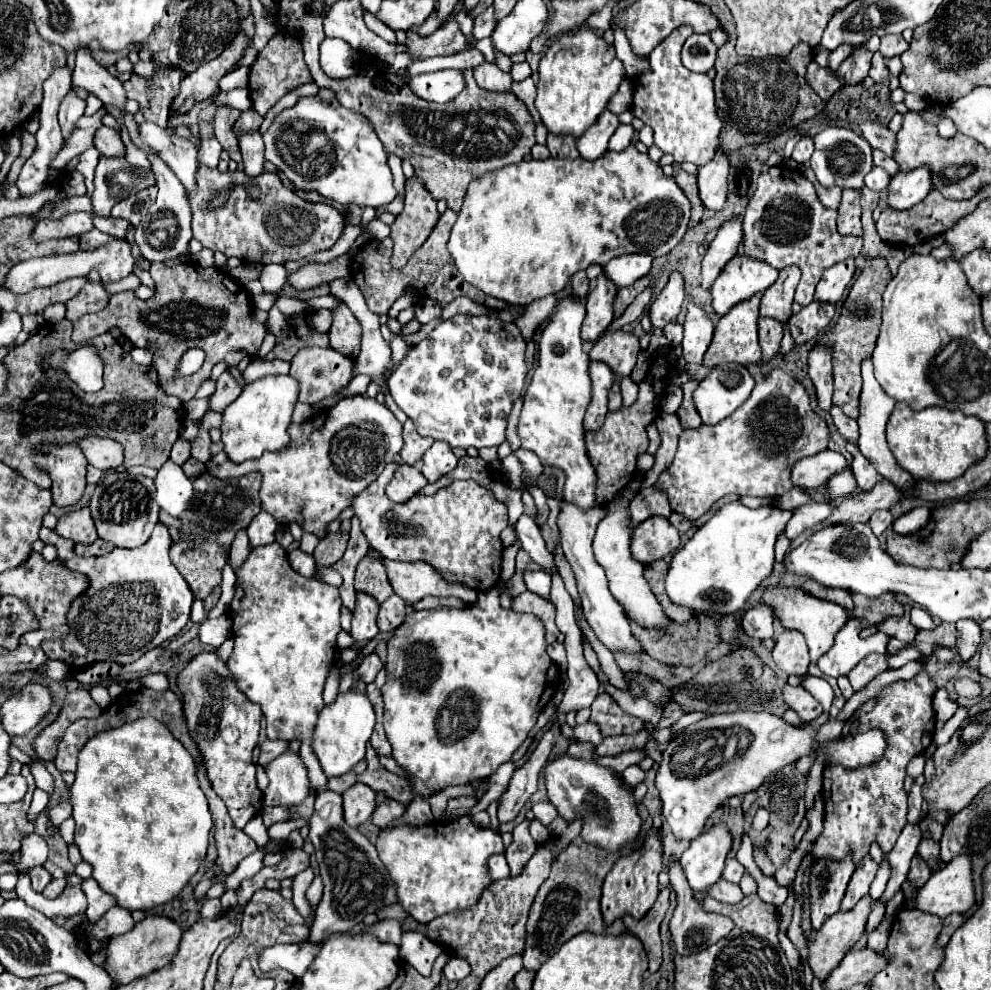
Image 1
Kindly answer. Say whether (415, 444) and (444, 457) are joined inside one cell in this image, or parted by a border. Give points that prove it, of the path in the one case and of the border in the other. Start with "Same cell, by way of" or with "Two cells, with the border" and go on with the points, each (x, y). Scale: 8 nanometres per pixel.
Two cells, with the border (419, 465), (420, 460), (423, 458), (423, 455), (429, 450), (429, 447), (433, 445), (434, 440)

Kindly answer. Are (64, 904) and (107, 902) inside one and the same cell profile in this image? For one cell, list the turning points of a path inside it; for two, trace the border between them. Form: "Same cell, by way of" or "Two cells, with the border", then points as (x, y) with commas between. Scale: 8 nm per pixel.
Two cells, with the border (80, 885), (88, 901), (88, 907), (85, 914)

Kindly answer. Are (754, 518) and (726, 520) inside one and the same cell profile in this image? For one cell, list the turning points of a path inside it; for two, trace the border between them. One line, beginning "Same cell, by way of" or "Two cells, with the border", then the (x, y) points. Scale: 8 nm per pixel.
Same cell, by way of (740, 516)

